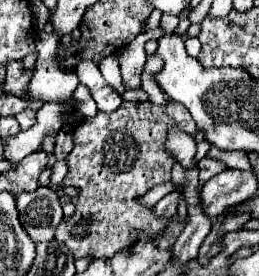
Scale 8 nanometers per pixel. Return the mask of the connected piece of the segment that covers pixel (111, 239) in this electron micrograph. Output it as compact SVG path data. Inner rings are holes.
M171 99L167 101L167 105L153 105L151 101L123 101L117 111L99 111L95 117L87 117L79 127L75 127L75 147L67 155L69 173L65 175L61 185L77 187L79 199L75 203L73 217L63 219L55 233L55 239L65 243L77 259L107 259L113 257L119 249L125 249L127 245L143 239L151 239L167 229L167 223L149 223L151 209L139 205L137 199L143 197L151 187L171 181L171 167L175 159L165 151L165 133L169 129L169 123L177 123L187 133L197 131L197 125L187 113L185 105L179 105ZM85 215L91 219L91 231L81 241L73 239L71 227Z

